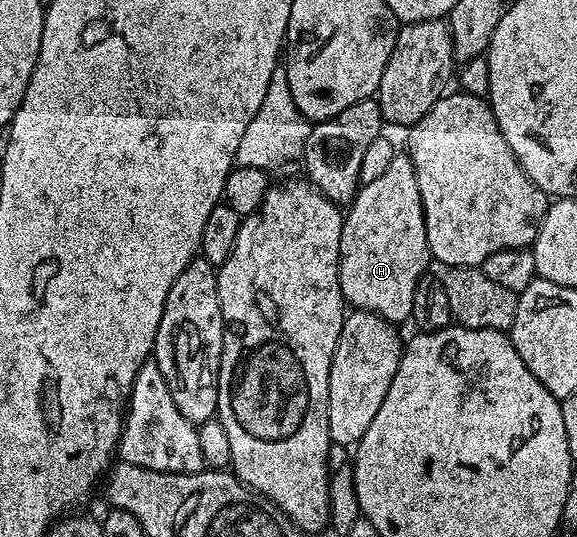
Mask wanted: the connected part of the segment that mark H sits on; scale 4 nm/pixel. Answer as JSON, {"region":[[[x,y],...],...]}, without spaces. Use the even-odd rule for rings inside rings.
{"region":[[[397,155],[373,183],[360,184],[351,204],[346,206],[339,248],[339,282],[344,302],[352,310],[364,309],[392,323],[406,322],[413,311],[413,291],[417,291],[417,283],[428,272],[430,265],[427,264],[432,261],[429,239],[425,235],[421,191],[417,191],[417,171],[413,171],[410,157]]]}

